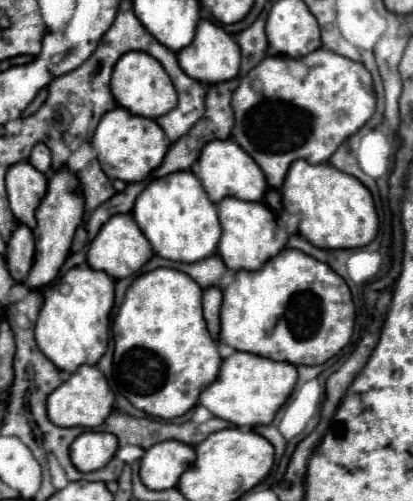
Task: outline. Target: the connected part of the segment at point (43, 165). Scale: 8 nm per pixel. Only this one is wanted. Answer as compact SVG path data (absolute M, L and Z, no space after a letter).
M43 143L35 145L33 151L31 151L31 157L29 157L29 163L31 163L37 171L47 173L47 171L51 169L51 151L49 151Z

